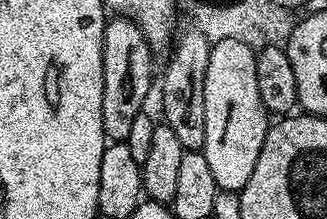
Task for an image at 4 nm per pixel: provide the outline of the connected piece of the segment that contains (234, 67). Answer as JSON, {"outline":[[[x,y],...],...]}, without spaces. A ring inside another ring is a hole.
{"outline":[[[226,38],[211,42],[211,47],[204,80],[206,143],[202,152],[206,163],[210,163],[217,190],[239,193],[246,187],[250,175],[254,175],[258,155],[262,155],[262,143],[270,128],[270,114],[262,103],[262,95],[258,95],[257,50],[245,42]]]}

